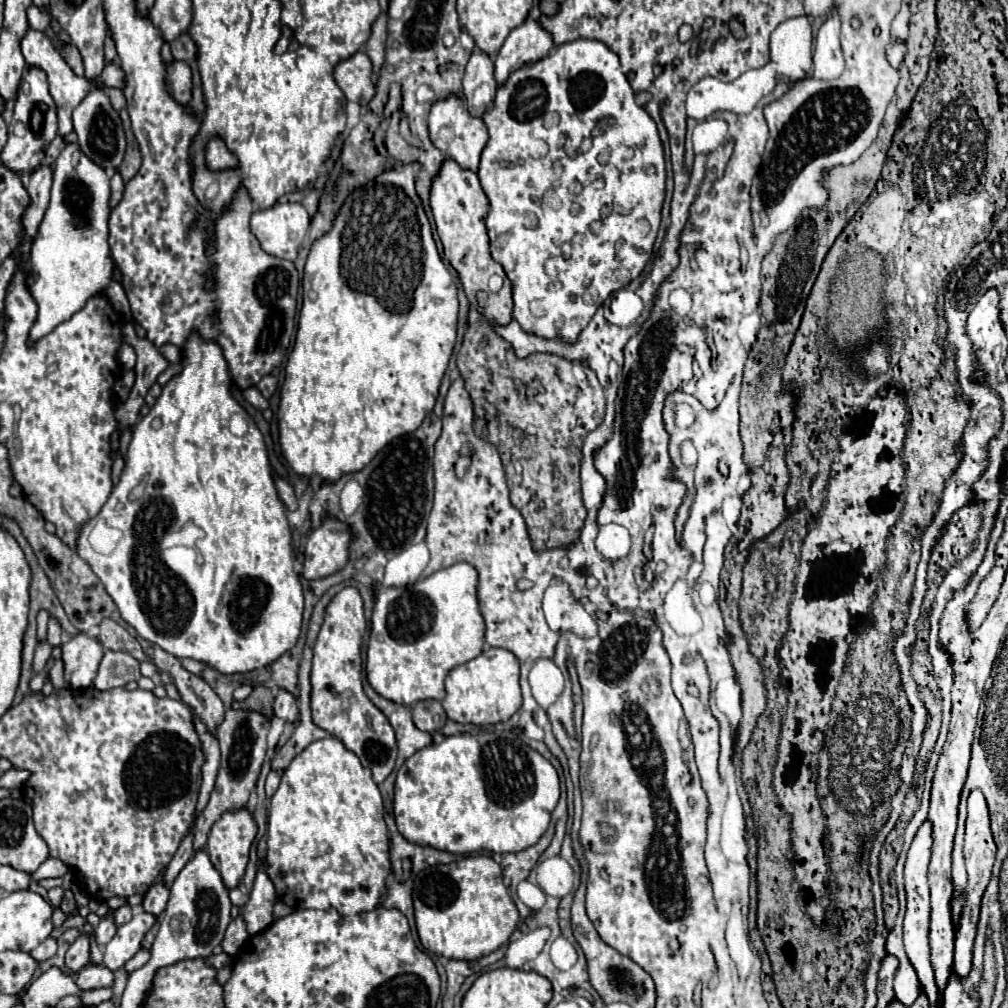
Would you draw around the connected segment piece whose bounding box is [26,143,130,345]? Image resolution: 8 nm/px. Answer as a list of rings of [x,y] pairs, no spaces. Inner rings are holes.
[[[68,143],[54,163],[50,205],[44,213],[44,219],[40,223],[30,253],[26,285],[38,305],[38,315],[28,331],[28,345],[34,345],[38,339],[48,335],[56,325],[68,321],[68,317],[80,311],[84,303],[96,295],[104,295],[118,313],[122,315],[130,313],[124,289],[118,281],[114,281],[114,263],[108,247],[108,217],[110,217],[110,179],[106,171],[100,169],[98,165],[92,165],[92,161],[88,161],[84,153],[80,153],[80,147],[76,143]]]

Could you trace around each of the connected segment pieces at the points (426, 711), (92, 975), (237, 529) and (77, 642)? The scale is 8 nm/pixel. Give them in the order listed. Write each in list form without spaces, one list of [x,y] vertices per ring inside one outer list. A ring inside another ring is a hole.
[[[420,701],[412,705],[412,717],[414,717],[414,725],[420,731],[428,731],[428,733],[442,729],[446,723],[446,713],[440,701]]]
[[[86,965],[76,975],[76,985],[82,991],[98,989],[98,987],[110,987],[114,983],[114,973],[110,969],[104,969],[102,965]]]
[[[198,335],[188,339],[182,373],[164,385],[156,405],[134,425],[120,481],[112,489],[102,511],[82,527],[78,555],[88,561],[98,575],[122,619],[132,625],[142,639],[162,647],[178,659],[190,657],[224,675],[236,675],[262,669],[296,645],[304,597],[300,577],[294,573],[290,527],[272,481],[262,433],[232,397],[226,359],[216,343],[204,343]],[[234,413],[242,413],[248,419],[248,433],[244,437],[234,437],[228,429]],[[142,481],[146,483],[144,495],[130,501],[132,489]],[[116,503],[126,505],[122,513],[114,511]],[[98,521],[122,531],[122,539],[110,555],[96,553],[88,541]],[[186,521],[192,521],[206,533],[204,539],[196,543],[202,553],[202,563],[182,569],[166,567],[158,551],[158,541],[166,531],[180,529]]]
[[[78,633],[62,645],[64,661],[64,681],[74,691],[84,691],[92,687],[96,669],[102,657],[102,645],[90,639],[86,633]]]

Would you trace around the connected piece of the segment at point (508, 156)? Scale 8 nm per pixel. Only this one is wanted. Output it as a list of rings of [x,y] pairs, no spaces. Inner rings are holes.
[[[576,39],[562,43],[552,49],[546,57],[532,65],[522,65],[520,69],[512,71],[508,81],[498,87],[494,107],[484,113],[484,123],[488,127],[490,139],[480,155],[480,169],[478,177],[482,183],[484,193],[490,199],[490,213],[486,217],[486,229],[490,235],[490,251],[492,257],[504,267],[510,283],[512,283],[512,317],[522,325],[522,329],[532,331],[540,337],[562,337],[564,341],[576,341],[578,333],[590,323],[596,309],[604,303],[604,299],[626,287],[634,277],[640,275],[646,261],[652,255],[654,239],[660,227],[660,211],[664,201],[664,149],[662,141],[658,137],[656,123],[648,113],[636,105],[634,91],[626,79],[626,75],[620,71],[620,61],[616,53],[612,53],[602,41],[594,39]],[[584,137],[592,139],[592,149],[588,153],[578,153],[578,145]]]

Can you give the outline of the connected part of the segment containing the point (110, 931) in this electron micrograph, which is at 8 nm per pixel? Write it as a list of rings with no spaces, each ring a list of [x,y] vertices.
[[[104,917],[100,919],[100,925],[96,927],[96,943],[98,945],[106,945],[116,933],[116,925],[112,921],[112,917]]]

